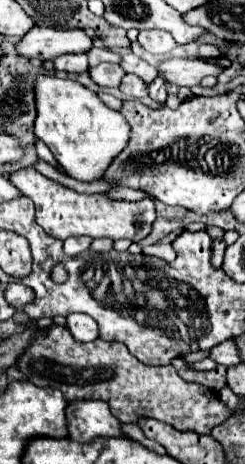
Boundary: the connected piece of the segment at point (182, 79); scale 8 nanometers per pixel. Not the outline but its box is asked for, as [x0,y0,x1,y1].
[157,57,221,85]

